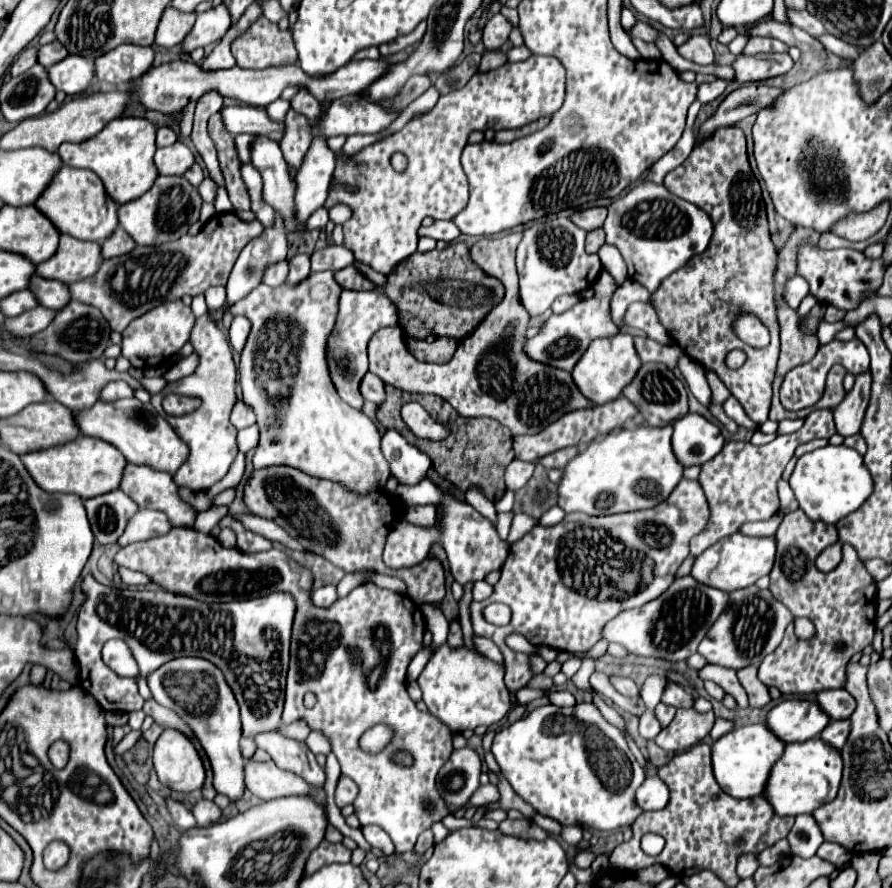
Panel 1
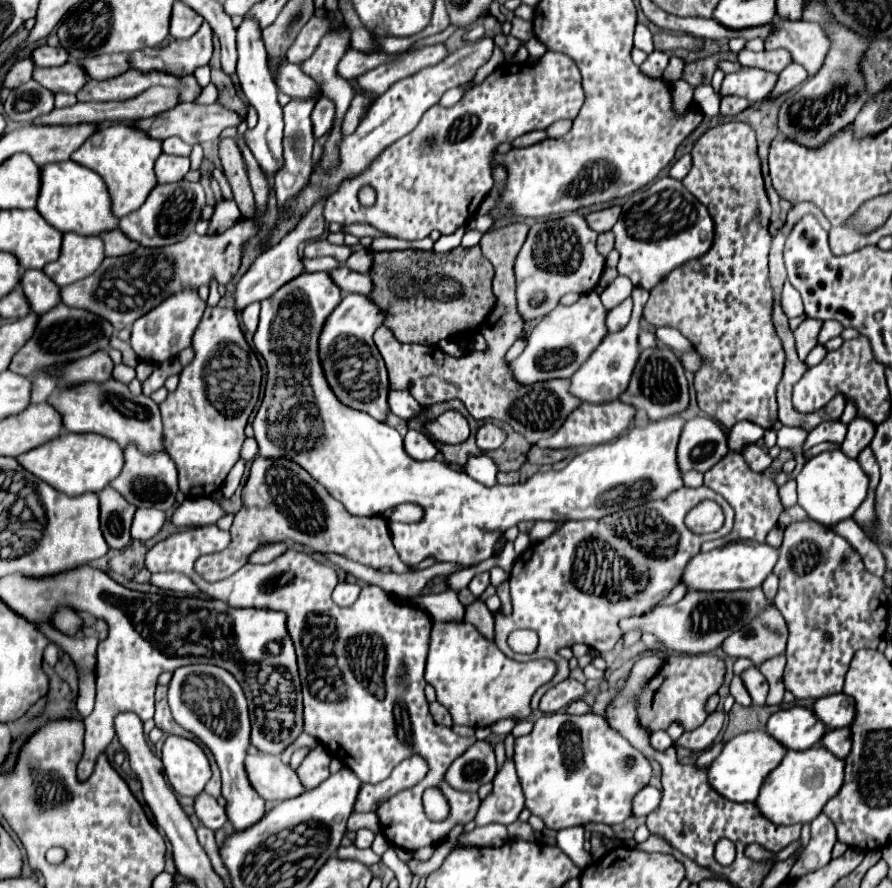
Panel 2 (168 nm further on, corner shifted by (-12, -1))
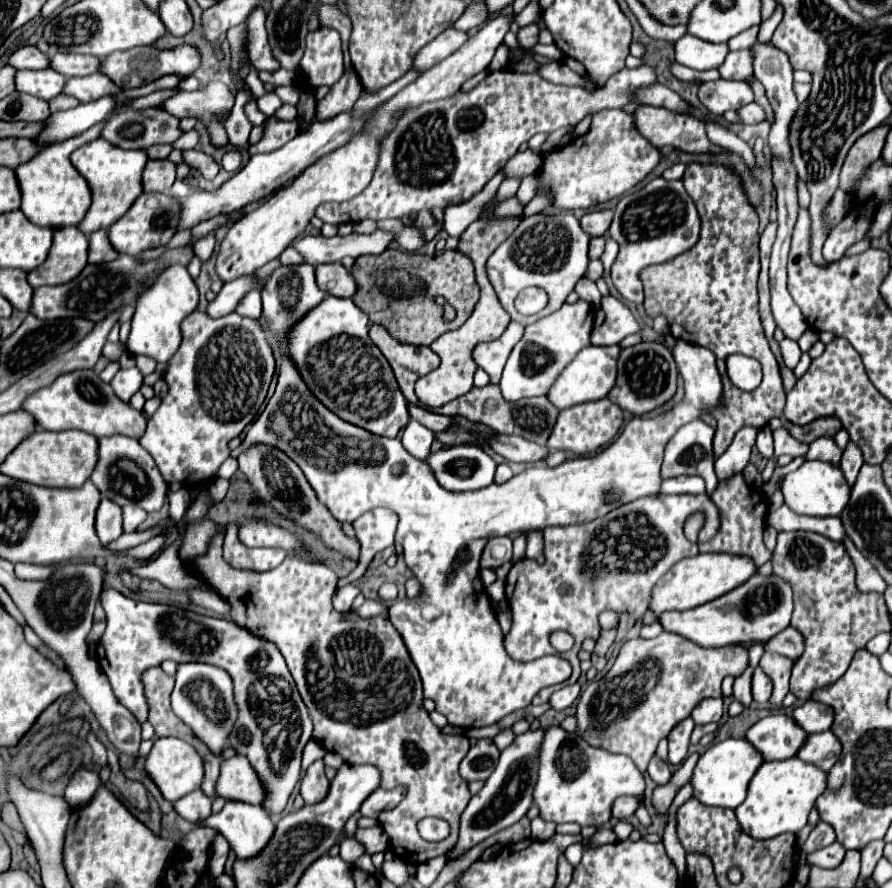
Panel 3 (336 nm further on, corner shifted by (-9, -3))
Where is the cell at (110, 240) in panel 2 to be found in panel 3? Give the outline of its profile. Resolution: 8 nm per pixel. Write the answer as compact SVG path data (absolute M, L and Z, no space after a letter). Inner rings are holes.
M97 230L97 232L89 234L89 262L91 264L111 262L117 256L119 256L119 252L111 246L105 230Z

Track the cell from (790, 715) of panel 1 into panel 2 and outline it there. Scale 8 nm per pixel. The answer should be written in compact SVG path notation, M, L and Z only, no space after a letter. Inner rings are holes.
M792 706L772 714L766 724L766 732L788 750L808 750L822 740L826 728L816 722L810 708Z

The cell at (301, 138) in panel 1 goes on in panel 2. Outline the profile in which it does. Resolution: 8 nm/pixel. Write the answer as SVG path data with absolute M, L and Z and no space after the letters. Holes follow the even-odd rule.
M322 96L316 102L316 108L312 112L312 124L314 124L314 136L322 138L332 126L336 118L336 106L328 96Z

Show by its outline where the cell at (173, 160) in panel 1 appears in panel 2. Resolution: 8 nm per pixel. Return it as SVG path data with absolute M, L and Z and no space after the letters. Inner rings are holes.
M162 154L156 160L156 180L160 184L170 184L170 182L180 182L184 178L184 174L190 170L190 158L184 156L168 156Z

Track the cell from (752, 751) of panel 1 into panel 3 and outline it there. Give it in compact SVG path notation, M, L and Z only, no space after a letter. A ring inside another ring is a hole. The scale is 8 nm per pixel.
M729 738L729 740L717 742L701 754L701 758L693 770L693 778L691 778L693 796L707 806L737 808L745 800L749 782L761 764L763 764L761 752L757 752L745 738L741 738L741 740Z

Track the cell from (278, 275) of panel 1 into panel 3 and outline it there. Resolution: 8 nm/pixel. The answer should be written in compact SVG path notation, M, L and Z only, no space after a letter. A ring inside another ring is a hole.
M245 274L245 278L237 278L237 282L227 282L227 284L223 284L217 298L209 304L207 314L213 318L221 318L221 316L233 312L249 290L263 290L263 286L265 286L265 282L259 280L257 274Z

